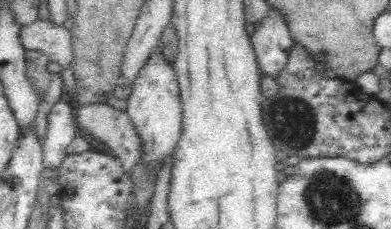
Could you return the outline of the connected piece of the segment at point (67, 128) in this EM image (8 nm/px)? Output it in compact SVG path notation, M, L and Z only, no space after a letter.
M62 98L55 103L47 118L47 128L41 140L43 164L46 168L57 168L68 155L67 148L79 134L75 118L75 107Z

